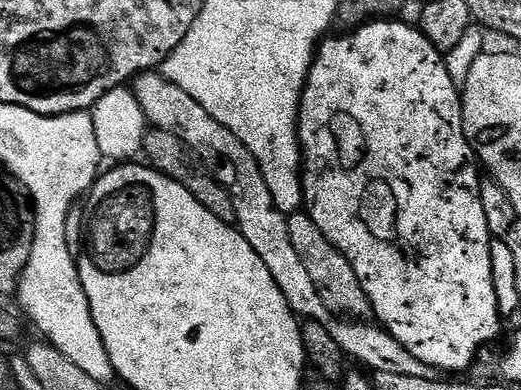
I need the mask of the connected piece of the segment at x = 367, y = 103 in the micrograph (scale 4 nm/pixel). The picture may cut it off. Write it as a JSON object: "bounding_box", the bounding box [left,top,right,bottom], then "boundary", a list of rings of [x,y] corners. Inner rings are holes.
{"bounding_box":[299,17,501,373],"boundary":[[[384,17],[339,34],[343,35],[332,34],[318,44],[299,102],[302,206],[317,225],[317,229],[321,229],[321,233],[325,233],[330,243],[347,258],[349,265],[353,265],[353,273],[357,273],[357,281],[361,281],[361,289],[365,289],[365,297],[369,297],[371,302],[374,318],[379,318],[376,319],[378,326],[388,331],[397,341],[401,341],[401,345],[405,345],[405,349],[409,349],[409,353],[413,353],[417,361],[425,361],[425,365],[435,367],[440,373],[463,371],[474,361],[475,354],[486,343],[491,343],[498,337],[501,316],[493,285],[493,236],[487,224],[485,209],[479,200],[481,171],[463,132],[463,100],[460,88],[453,81],[453,77],[449,77],[444,52],[437,50],[422,35],[418,26]]]}

